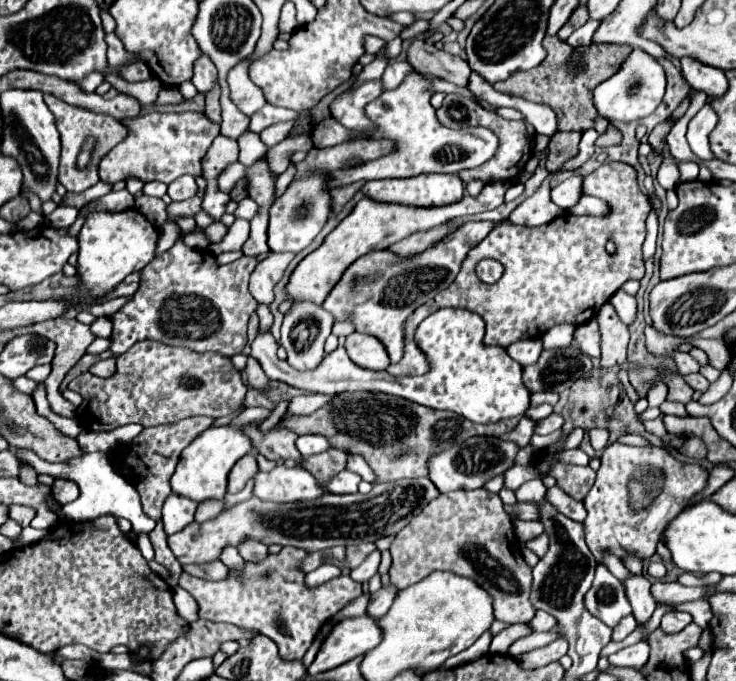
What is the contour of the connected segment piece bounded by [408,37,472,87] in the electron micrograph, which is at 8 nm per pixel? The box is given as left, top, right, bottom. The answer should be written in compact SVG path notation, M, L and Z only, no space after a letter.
M420 37L410 43L408 63L422 75L434 75L434 77L452 81L460 87L466 87L468 75L472 73L472 69L468 67L468 63L462 57L436 49L434 45L428 45Z

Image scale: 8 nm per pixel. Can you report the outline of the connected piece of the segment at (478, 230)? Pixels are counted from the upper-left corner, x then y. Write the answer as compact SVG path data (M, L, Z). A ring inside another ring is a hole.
M492 221L462 223L442 241L428 247L424 253L412 257L394 255L390 249L370 251L360 259L356 259L344 271L342 279L334 285L322 307L328 313L332 313L336 321L350 321L354 323L356 331L378 337L388 351L390 363L398 363L402 359L406 317L416 307L420 307L422 303L430 301L440 291L444 291L448 283L456 279L470 247L478 245L492 231L492 227L494 227Z

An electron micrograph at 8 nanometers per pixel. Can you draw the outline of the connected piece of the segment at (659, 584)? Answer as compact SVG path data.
M654 581L652 583L652 597L656 603L686 603L686 601L696 601L702 597L702 587L684 587L680 583L664 583L664 581Z

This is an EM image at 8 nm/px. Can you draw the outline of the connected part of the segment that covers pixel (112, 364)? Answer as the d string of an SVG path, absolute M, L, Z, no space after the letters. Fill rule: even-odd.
M108 357L108 359L102 359L102 361L94 363L94 365L90 367L90 373L98 375L98 377L102 377L102 379L112 377L112 375L116 373L116 359L114 359L114 357Z

